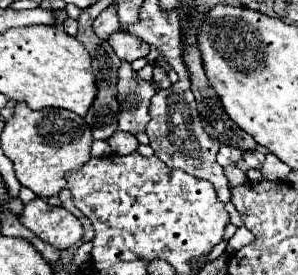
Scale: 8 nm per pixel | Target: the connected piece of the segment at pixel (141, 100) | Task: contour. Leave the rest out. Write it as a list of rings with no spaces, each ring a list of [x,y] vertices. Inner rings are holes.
[[[123,62],[119,68],[117,98],[121,104],[119,112],[119,130],[139,134],[149,124],[149,100],[155,94],[153,86],[147,80],[141,80],[131,64]]]

